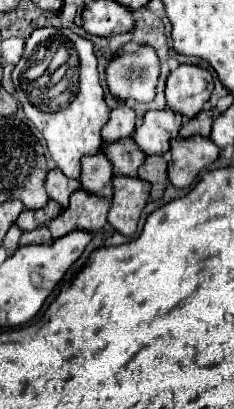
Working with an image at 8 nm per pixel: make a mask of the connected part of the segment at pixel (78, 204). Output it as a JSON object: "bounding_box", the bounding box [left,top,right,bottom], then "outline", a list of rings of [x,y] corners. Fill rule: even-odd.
{"bounding_box":[49,190,111,238],"outline":[[[77,190],[71,196],[71,204],[65,212],[61,212],[55,220],[51,220],[49,230],[53,238],[61,238],[73,230],[85,230],[85,232],[97,232],[107,222],[111,200],[95,196],[85,190]]]}

